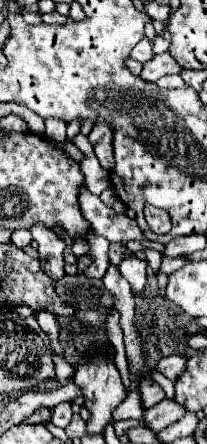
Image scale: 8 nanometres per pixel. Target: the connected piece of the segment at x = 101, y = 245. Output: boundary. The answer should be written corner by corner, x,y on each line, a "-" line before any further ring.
90,234
88,244
90,244
90,256
94,258
94,264
90,268
86,268
82,274
88,278
102,278
106,268
110,266
110,262
108,262
108,240
104,240
102,236

